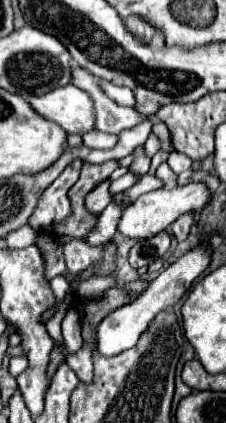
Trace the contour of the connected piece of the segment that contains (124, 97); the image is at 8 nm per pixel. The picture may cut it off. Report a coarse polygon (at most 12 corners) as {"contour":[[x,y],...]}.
{"contour":[[101,80],[99,86],[121,106],[135,104],[131,89]]}

